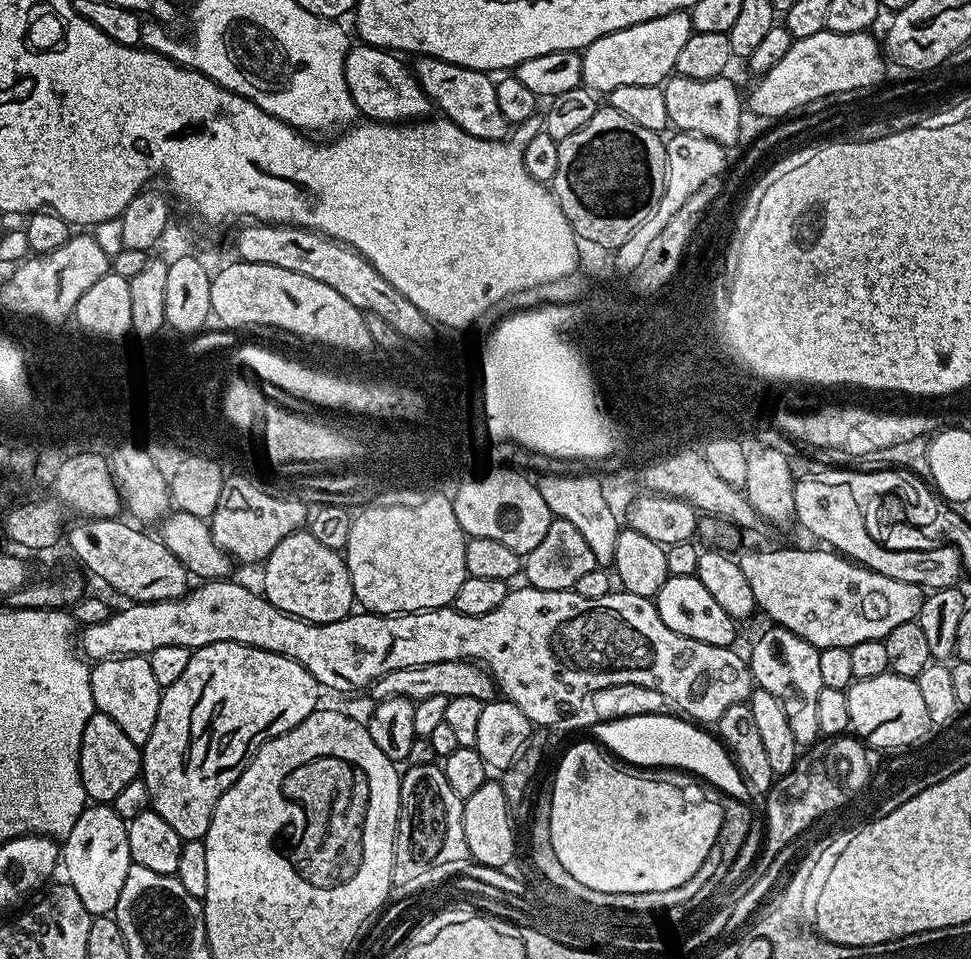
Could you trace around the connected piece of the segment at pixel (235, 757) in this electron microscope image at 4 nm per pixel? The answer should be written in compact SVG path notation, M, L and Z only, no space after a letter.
M214 642L195 649L185 672L161 691L154 730L142 745L140 767L151 811L166 818L181 840L203 840L212 821L214 806L218 806L218 798L234 786L242 770L252 761L252 755L266 741L294 730L294 726L317 711L320 695L322 689L316 679L301 664L282 654L238 642Z

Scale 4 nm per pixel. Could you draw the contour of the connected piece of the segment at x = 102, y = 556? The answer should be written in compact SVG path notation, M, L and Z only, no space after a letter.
M80 518L75 522L77 524L69 532L67 529L66 544L68 540L73 554L80 559L79 567L85 573L93 572L102 583L109 584L118 595L125 596L125 601L141 604L155 600L179 600L189 591L188 569L174 558L174 554L170 554L159 535L139 532L135 523L124 518Z

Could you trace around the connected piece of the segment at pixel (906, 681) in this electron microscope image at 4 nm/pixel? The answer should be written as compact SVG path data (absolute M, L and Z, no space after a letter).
M889 670L874 678L856 680L848 685L846 691L851 731L863 740L867 747L908 750L913 747L911 744L919 745L929 739L928 731L933 731L934 726L913 677L899 676Z

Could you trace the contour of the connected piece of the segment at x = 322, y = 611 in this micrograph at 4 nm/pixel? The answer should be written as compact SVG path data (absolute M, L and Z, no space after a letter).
M299 530L284 538L263 561L262 567L262 594L278 606L278 610L311 624L338 622L353 615L352 583L343 555L318 542L308 530Z

